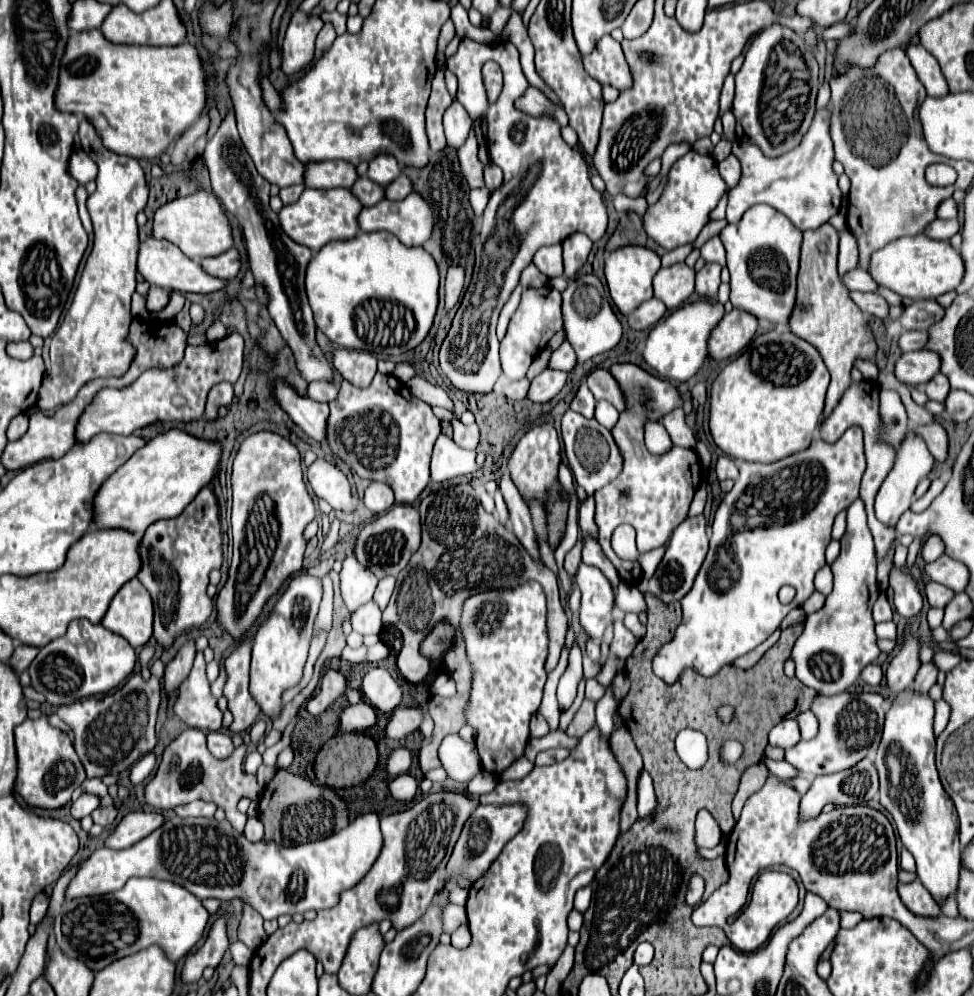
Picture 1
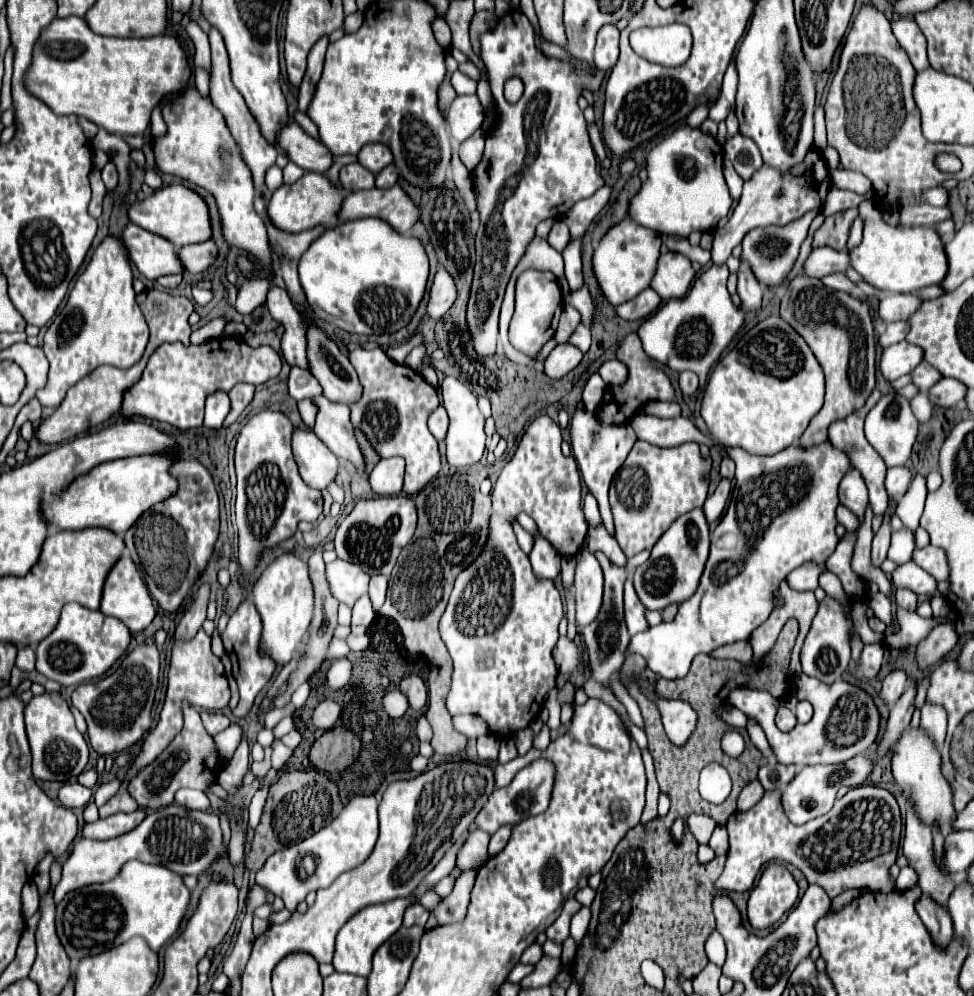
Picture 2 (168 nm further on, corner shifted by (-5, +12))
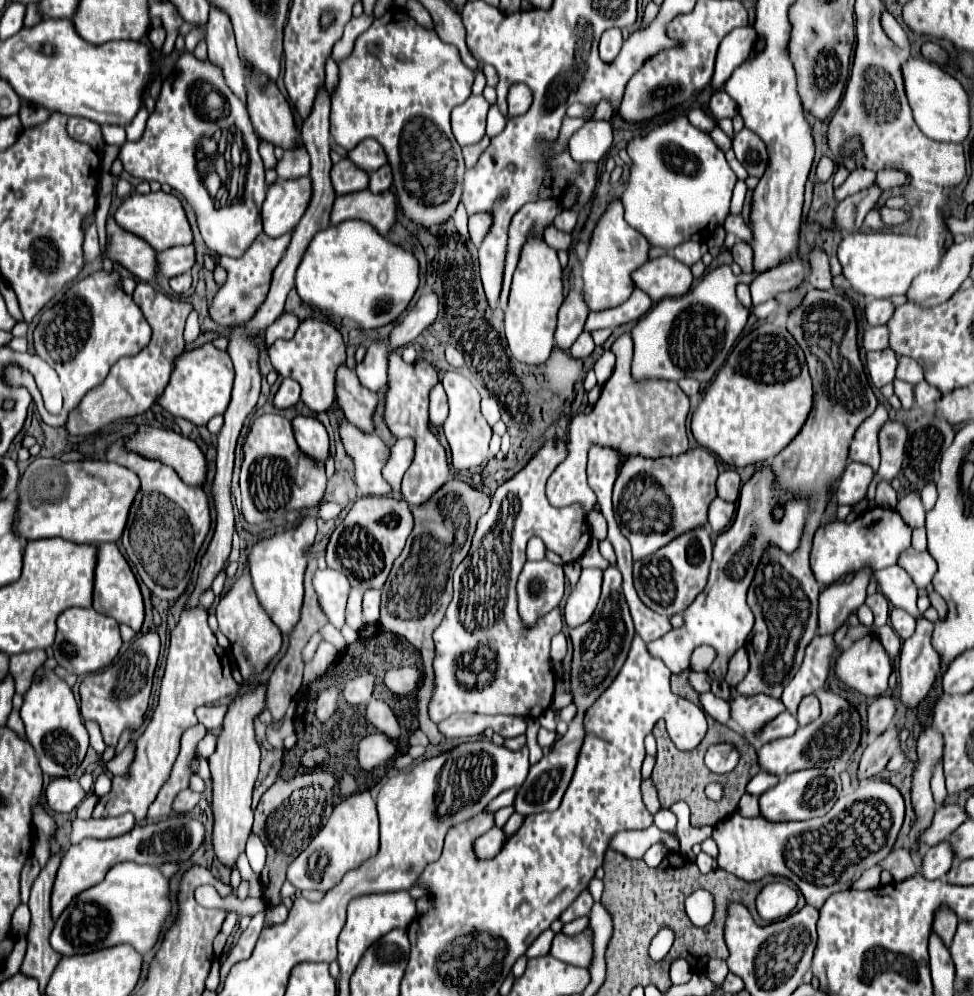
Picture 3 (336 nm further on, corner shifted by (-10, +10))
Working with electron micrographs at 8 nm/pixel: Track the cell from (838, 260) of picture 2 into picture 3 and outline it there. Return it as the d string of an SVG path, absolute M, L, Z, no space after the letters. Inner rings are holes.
M802 259L802 263L784 263L782 267L760 273L750 283L752 305L774 299L778 291L788 291L790 287L794 287L794 283L802 283L802 279L808 279L806 259Z

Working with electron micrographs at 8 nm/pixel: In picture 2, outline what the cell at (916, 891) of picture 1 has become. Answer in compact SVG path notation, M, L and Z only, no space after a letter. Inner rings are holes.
M921 895L915 903L915 909L921 917L921 921L925 923L925 927L931 931L933 941L939 945L947 945L953 937L953 921L949 917L947 907L939 905L937 901L933 901L929 895Z

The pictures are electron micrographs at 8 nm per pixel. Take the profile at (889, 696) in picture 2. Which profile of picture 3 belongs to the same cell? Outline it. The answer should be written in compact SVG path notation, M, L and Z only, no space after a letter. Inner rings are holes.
M882 695L868 705L868 723L866 729L872 735L880 735L888 729L892 717L894 717L894 707L896 707L896 697L894 695Z

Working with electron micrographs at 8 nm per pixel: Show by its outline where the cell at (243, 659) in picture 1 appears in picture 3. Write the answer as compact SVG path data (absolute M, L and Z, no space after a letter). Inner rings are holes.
M244 565L242 573L236 577L232 587L220 597L216 605L216 617L220 631L229 639L232 655L242 677L244 679L258 677L266 669L268 661L280 651L282 635L278 625L266 615L264 607L256 597L248 565Z

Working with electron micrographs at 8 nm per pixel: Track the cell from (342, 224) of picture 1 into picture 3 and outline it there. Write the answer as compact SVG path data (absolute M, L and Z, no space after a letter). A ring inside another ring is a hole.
M276 179L268 185L266 199L262 203L262 225L270 237L284 235L298 225L306 203L310 201L310 179Z

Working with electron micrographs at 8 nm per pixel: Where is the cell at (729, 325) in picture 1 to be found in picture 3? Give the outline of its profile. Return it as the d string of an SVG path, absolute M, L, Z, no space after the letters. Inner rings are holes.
M738 241L734 247L732 247L732 257L734 261L742 267L744 273L752 273L752 251L750 251L750 245L746 241Z

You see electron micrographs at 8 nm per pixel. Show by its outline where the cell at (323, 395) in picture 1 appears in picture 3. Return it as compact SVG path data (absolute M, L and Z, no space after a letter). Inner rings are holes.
M284 379L280 389L274 395L274 407L276 409L288 409L288 407L296 405L298 399L300 399L298 383L294 383L294 379Z

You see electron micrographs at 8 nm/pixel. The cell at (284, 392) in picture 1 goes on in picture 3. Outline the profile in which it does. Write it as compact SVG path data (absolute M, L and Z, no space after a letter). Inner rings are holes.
M336 411L338 419L340 419L340 435L342 435L342 443L348 451L348 455L354 461L354 479L356 479L356 487L358 487L358 495L360 497L374 497L374 495L390 495L392 487L390 483L382 477L382 467L386 465L386 461L390 459L390 447L378 437L378 435L362 435L360 431L356 431L354 427L350 427L350 421L344 419L342 411Z

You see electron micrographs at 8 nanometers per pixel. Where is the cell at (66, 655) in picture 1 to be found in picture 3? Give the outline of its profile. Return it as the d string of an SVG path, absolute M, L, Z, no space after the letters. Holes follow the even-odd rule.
M70 607L64 613L60 613L56 625L58 625L58 631L56 631L56 641L52 645L52 651L58 665L66 667L68 673L88 675L88 673L102 671L112 663L112 659L118 655L122 647L118 623L112 617L96 613L94 609Z

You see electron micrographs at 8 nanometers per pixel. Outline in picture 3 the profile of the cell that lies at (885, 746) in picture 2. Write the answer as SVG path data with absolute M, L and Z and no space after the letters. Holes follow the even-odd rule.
M890 727L886 733L882 733L872 743L868 743L858 763L858 773L856 773L858 781L876 777L886 767L890 755L896 753L898 749L900 749L900 739L898 739L896 727Z

